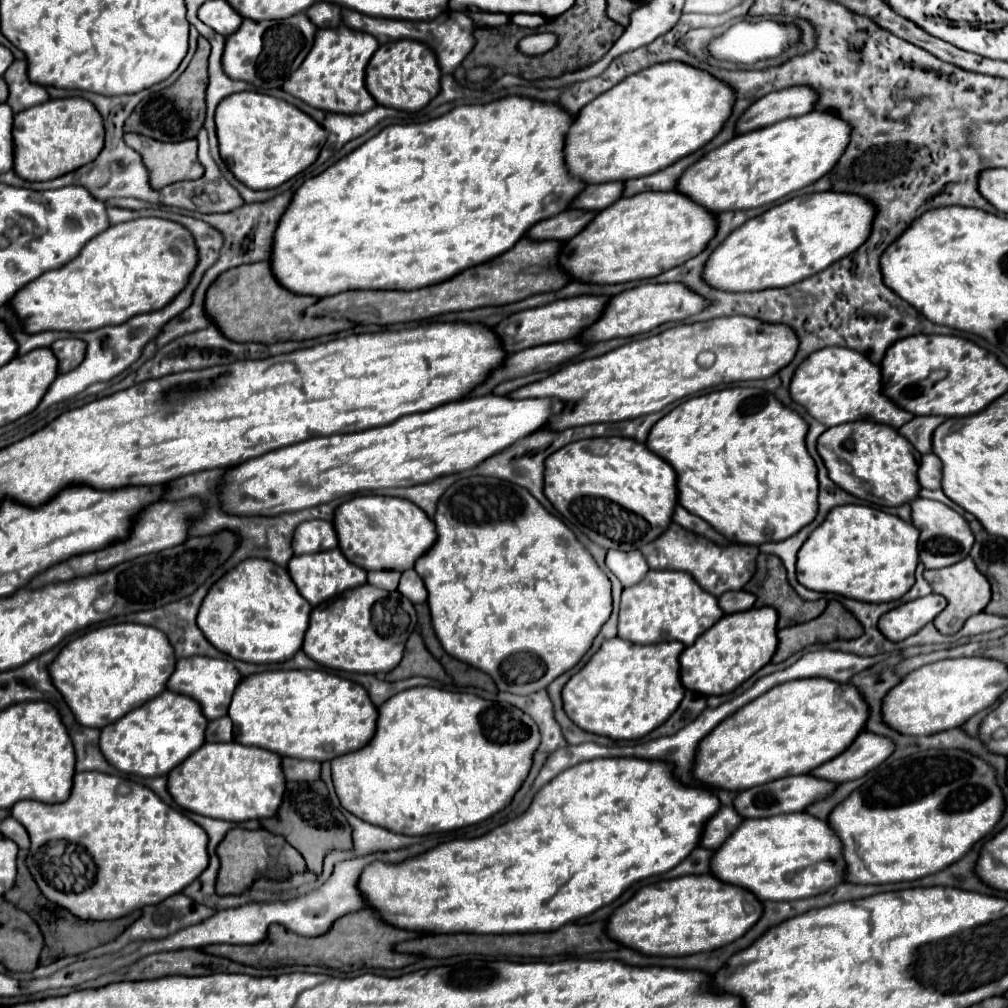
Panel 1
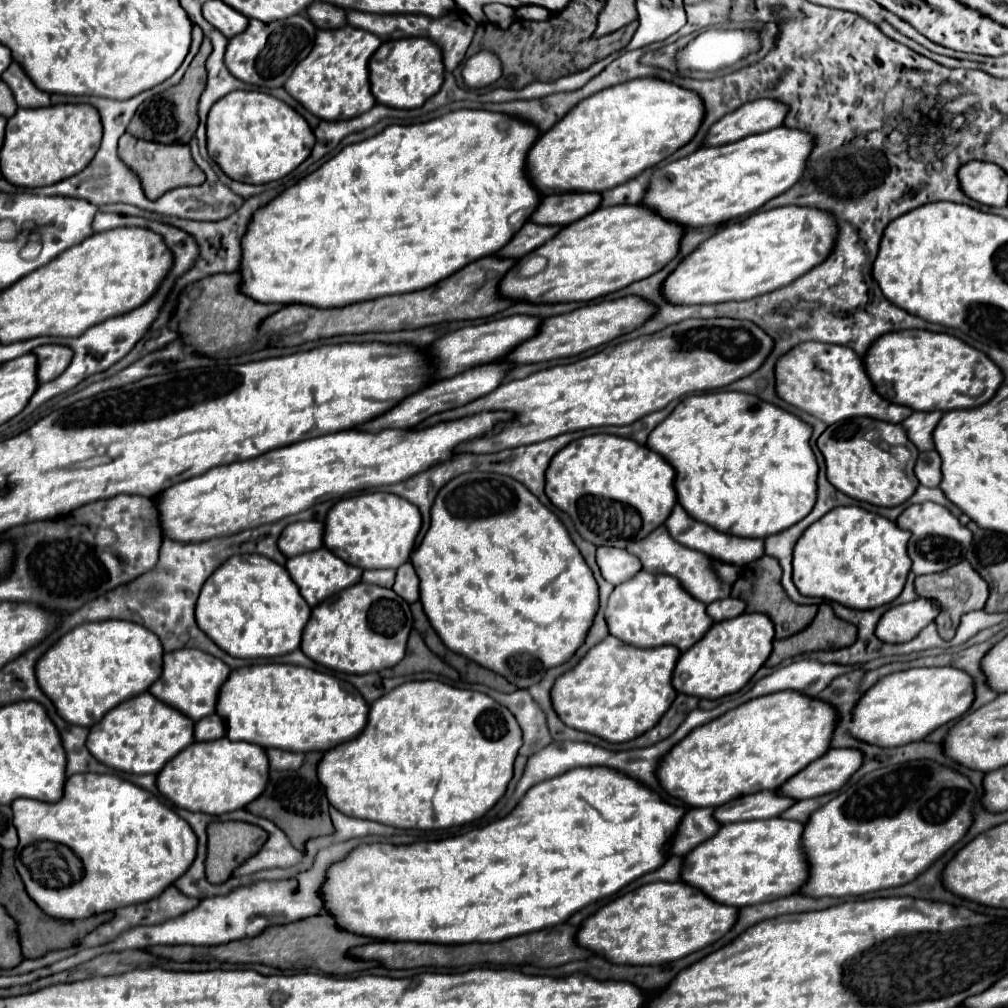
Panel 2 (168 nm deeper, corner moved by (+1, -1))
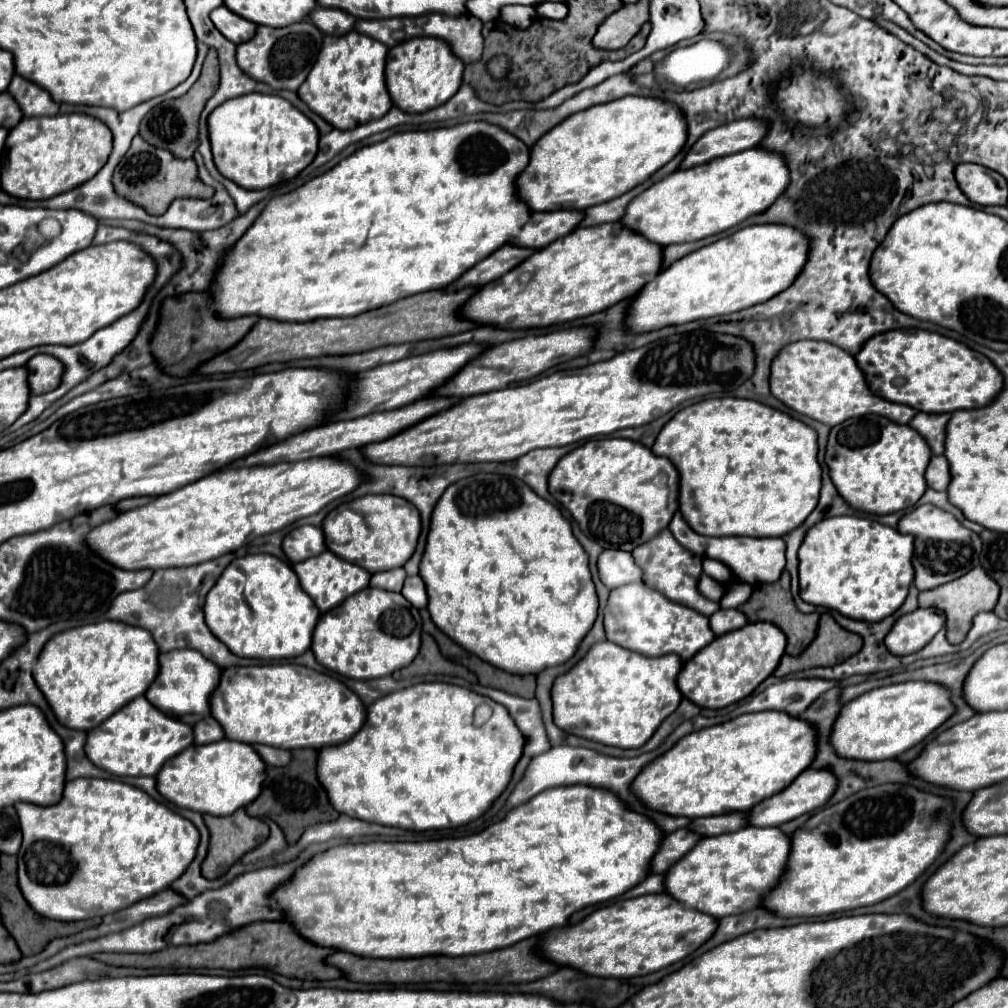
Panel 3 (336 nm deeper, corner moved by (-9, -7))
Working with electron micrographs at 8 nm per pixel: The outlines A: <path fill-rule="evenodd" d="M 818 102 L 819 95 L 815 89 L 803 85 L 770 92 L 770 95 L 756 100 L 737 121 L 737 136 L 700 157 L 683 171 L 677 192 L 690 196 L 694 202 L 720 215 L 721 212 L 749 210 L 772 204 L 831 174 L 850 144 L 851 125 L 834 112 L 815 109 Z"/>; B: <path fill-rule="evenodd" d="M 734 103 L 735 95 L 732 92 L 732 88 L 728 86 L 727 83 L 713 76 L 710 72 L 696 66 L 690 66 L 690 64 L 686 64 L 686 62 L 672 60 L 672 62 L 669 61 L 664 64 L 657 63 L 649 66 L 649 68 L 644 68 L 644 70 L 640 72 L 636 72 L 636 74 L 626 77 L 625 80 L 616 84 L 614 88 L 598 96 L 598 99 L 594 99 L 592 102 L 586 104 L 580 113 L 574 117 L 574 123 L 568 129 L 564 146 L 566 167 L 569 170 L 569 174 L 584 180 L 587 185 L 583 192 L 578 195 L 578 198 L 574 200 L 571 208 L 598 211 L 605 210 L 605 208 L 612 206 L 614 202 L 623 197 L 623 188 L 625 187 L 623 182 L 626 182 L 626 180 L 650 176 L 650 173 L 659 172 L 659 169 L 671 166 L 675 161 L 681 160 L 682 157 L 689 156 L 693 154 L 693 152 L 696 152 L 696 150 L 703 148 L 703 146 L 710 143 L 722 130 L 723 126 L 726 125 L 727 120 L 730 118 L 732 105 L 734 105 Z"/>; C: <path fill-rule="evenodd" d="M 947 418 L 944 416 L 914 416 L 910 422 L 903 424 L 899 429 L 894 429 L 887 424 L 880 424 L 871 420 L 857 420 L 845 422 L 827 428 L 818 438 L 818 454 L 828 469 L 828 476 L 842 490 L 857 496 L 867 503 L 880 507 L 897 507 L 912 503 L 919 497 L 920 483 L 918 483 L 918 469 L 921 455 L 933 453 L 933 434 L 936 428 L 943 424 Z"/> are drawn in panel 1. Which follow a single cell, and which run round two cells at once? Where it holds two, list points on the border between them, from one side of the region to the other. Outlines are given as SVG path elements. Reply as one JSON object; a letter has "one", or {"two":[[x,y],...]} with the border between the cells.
{"A":{"two":[[814,110],[802,115],[786,117],[758,129],[737,134]]},"B":{"two":[[622,182],[613,180],[589,183],[587,185]]},"C":{"two":[[897,429],[908,442],[921,454]]}}

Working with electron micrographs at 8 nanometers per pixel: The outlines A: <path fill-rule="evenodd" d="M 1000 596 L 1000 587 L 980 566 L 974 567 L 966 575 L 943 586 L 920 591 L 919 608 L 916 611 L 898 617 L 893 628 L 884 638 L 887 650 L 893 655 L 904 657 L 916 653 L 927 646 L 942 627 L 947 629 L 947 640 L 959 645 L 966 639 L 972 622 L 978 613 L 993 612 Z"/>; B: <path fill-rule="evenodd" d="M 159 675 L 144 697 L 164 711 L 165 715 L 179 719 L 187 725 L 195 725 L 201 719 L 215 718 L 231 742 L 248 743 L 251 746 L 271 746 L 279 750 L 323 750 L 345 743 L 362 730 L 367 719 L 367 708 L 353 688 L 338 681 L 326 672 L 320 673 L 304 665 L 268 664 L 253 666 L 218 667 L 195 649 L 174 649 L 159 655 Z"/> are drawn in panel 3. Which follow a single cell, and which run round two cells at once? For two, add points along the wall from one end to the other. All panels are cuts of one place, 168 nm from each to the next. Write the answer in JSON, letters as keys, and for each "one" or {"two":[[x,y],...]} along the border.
{"A":{"two":[[919,608],[934,607],[938,609],[944,615],[944,626]]},"B":{"two":[[222,669],[219,673],[218,685],[210,695],[211,715]]}}

